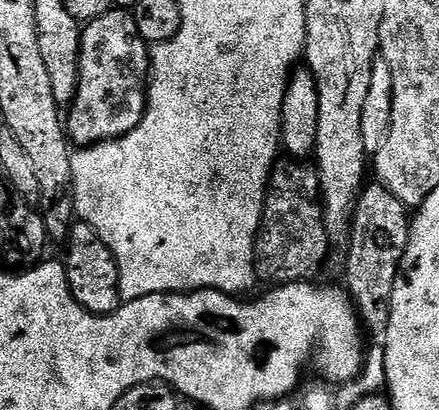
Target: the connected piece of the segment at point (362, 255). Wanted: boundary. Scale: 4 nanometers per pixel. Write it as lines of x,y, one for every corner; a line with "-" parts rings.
368,184
361,189
360,197
356,199
356,209
352,215
352,237
346,243
348,249
348,282
346,289
356,303
361,323
377,332
383,332
388,328
390,320
390,308
394,296
394,284
400,271
400,265
404,259
404,253
408,247
408,232
410,229
410,210
384,186

